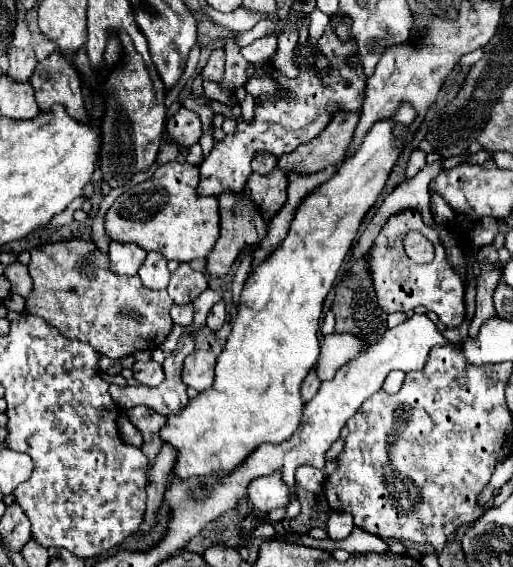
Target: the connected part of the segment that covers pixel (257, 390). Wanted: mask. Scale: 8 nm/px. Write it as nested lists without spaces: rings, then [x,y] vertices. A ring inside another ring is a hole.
[[[404,104],[396,112],[394,120],[376,122],[366,134],[358,152],[350,160],[346,160],[328,182],[320,184],[312,194],[308,194],[302,200],[284,242],[270,254],[266,262],[254,268],[254,272],[246,280],[238,314],[232,322],[232,332],[228,336],[222,354],[218,356],[216,380],[212,390],[206,390],[198,394],[194,400],[190,400],[190,404],[180,414],[168,416],[168,424],[166,428],[162,428],[162,440],[178,448],[178,460],[174,464],[174,472],[180,478],[206,476],[212,472],[230,472],[256,446],[280,444],[288,440],[298,428],[304,406],[300,398],[300,384],[316,364],[320,352],[318,322],[320,322],[322,302],[338,276],[338,270],[358,234],[362,218],[380,196],[402,148],[412,140],[410,134],[402,146],[396,146],[392,136],[392,126],[396,122],[412,124],[414,118],[416,112],[412,110],[412,106]]]

